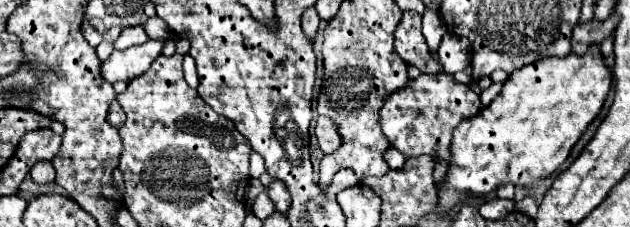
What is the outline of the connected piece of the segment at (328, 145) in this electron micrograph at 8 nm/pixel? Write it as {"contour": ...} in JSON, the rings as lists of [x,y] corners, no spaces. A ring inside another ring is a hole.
{"contour":[[[318,116],[318,120],[316,120],[316,138],[318,138],[318,146],[324,154],[336,152],[340,142],[342,142],[340,134],[336,132],[334,122],[326,116]],[[318,124],[322,124],[322,126],[318,126]]]}

